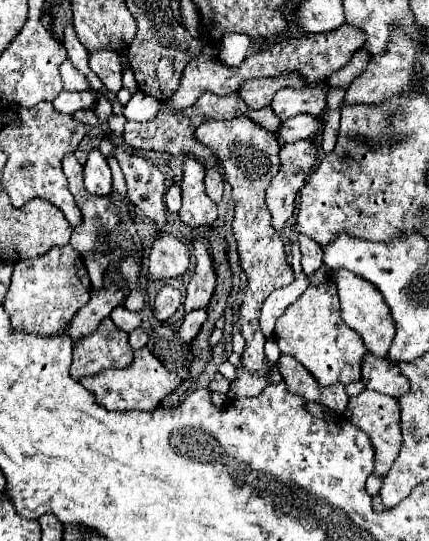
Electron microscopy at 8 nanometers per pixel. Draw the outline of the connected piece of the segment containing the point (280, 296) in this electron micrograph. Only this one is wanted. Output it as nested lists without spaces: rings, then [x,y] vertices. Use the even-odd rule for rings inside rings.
[[[299,241],[293,243],[291,257],[293,257],[291,267],[293,267],[293,275],[295,275],[293,283],[287,285],[287,287],[281,287],[281,289],[277,289],[277,291],[273,291],[273,293],[265,299],[263,307],[261,307],[261,319],[259,319],[259,325],[261,325],[261,331],[263,331],[263,335],[265,335],[267,339],[273,337],[273,329],[275,329],[277,317],[279,317],[279,315],[285,311],[285,307],[291,305],[291,303],[303,293],[303,289],[309,285],[309,277],[305,275],[303,267],[301,267]]]

